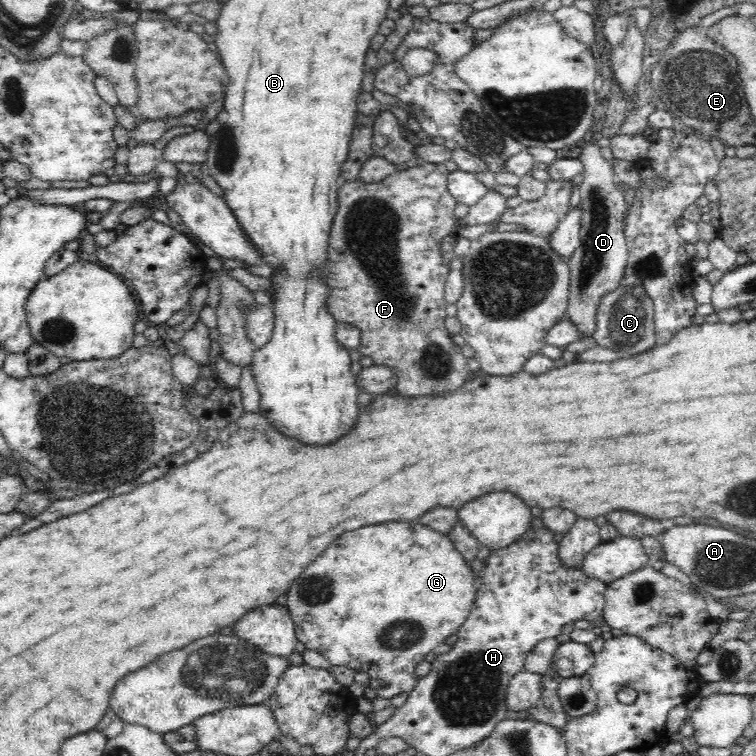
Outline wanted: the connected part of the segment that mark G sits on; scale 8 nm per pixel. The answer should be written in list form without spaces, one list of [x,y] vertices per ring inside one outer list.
[[[384,522],[364,526],[336,538],[288,590],[287,607],[296,625],[297,641],[314,650],[331,665],[368,672],[390,686],[388,698],[416,686],[416,664],[464,624],[472,610],[475,574],[446,534],[418,522]]]

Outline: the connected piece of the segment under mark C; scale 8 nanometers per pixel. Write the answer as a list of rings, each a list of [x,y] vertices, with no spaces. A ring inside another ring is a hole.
[[[616,286],[612,292],[600,298],[592,336],[598,346],[616,350],[623,358],[645,352],[656,345],[654,311],[653,300],[648,298],[641,286]]]

